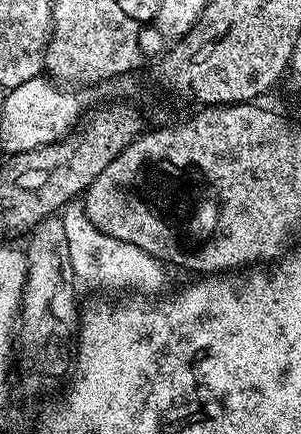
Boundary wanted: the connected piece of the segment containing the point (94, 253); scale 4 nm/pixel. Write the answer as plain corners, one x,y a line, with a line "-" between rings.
68,204
59,215
66,230
70,268
75,281
88,290
141,290
144,294
159,295
164,286
164,270
157,259
151,258
142,248
126,244
114,236
108,236
94,226
86,216
83,205

